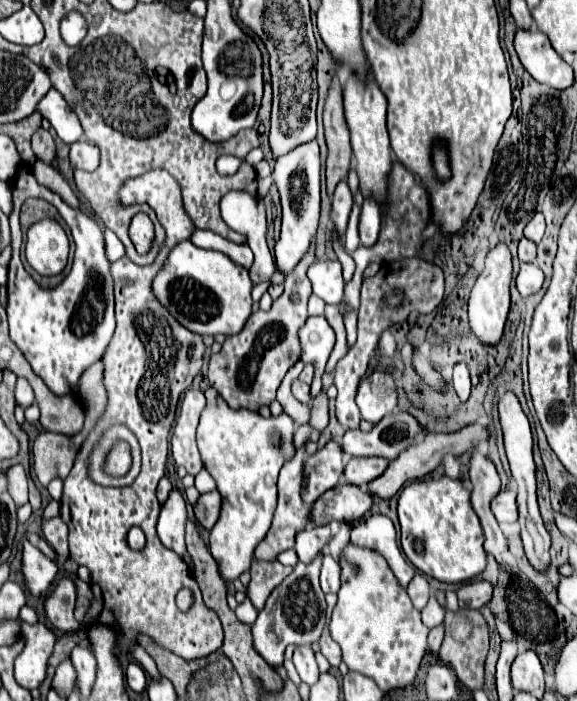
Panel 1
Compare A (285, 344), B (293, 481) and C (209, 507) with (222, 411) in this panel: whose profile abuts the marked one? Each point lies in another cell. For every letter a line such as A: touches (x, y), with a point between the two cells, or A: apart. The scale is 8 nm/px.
A: touches (228, 403)
B: touches (276, 503)
C: touches (219, 509)

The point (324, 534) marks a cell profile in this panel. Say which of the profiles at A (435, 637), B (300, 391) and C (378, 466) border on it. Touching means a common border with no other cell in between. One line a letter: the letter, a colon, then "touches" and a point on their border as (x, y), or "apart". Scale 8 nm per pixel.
A: apart
B: apart
C: apart

